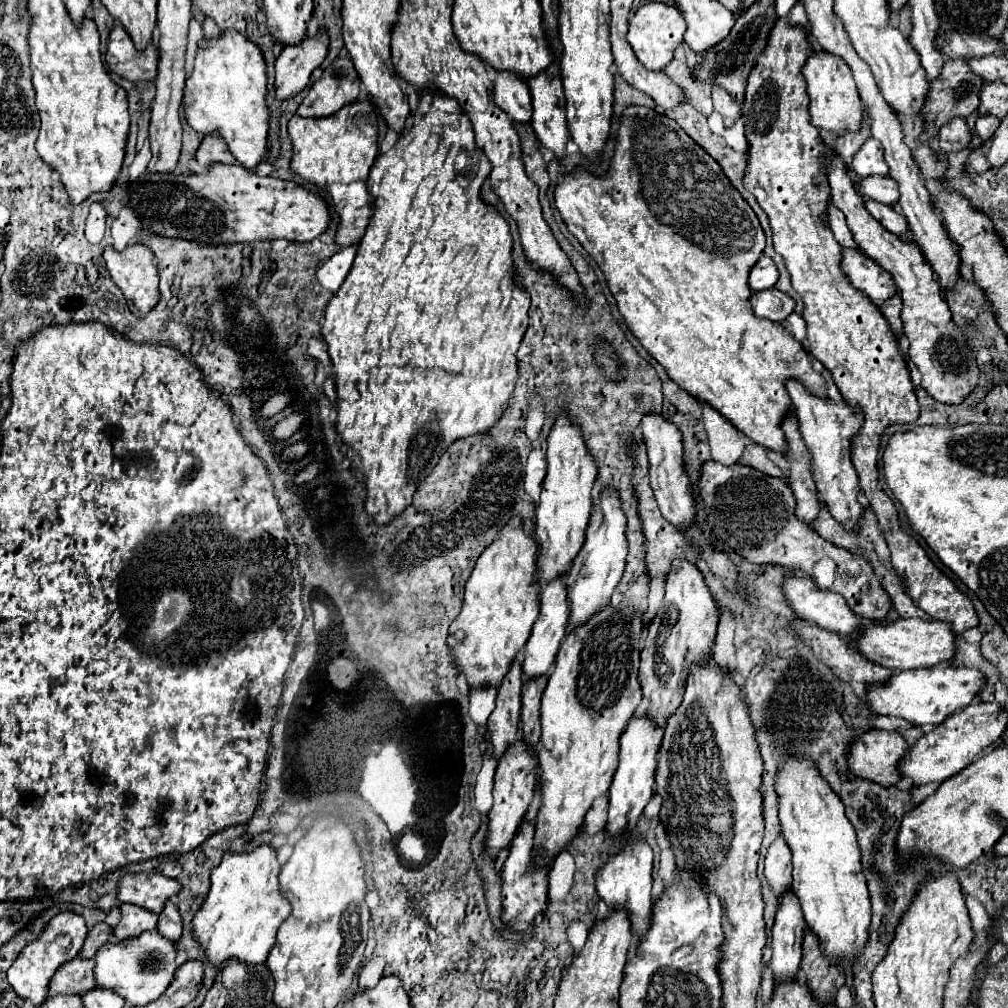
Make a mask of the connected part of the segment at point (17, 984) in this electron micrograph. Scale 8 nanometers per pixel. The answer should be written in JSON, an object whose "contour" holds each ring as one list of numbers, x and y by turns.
{"contour":[[74,911,56,913,48,921,48,925,42,929,42,933,20,951,20,955,16,957,16,961,8,969,8,983,12,985,16,995,22,997,22,999,32,1001,38,1007,48,997,48,981,50,981,50,977,54,975,54,971,62,963,66,963,68,959,74,959,78,955,86,933,88,933,88,927,86,927,82,915,78,915]]}

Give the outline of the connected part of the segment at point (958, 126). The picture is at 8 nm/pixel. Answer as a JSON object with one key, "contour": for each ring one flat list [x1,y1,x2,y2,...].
{"contour":[[952,119,952,123,946,123,940,129,938,145,942,153,956,153,970,145,972,131,964,119]]}

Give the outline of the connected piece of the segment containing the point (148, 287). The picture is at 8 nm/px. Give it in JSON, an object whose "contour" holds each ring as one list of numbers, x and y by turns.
{"contour":[[142,243,128,245,124,251,116,251,114,247,104,249,104,261,106,261,106,267,110,271,110,277,124,293,128,307,138,317,146,315,158,303,158,297,160,297,160,293,158,293,158,269,154,267,152,259,154,259,154,253]]}

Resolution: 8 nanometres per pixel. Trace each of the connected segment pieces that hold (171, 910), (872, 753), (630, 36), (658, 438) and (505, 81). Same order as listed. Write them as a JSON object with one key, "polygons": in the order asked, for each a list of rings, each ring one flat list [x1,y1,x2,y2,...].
{"polygons":[[[166,901,164,911,160,913,158,933,170,941,176,941,182,933,182,917,180,917,180,913,172,901]],[[868,729,848,749,848,771,890,787,900,779,896,775,896,761,904,757,906,749,908,745,898,731]],[[646,3,634,13,634,19,630,21,626,33,626,41,632,45,636,57,644,63,644,67,652,71,660,71,672,61,672,51,682,43,684,31,686,31,686,23,678,7,666,3]],[[644,415,640,421,640,431,644,437,644,445,650,461,650,485,654,489,654,497,660,505,662,515,676,523,676,527,690,527,694,521,694,501,690,495,690,481,684,475,682,467,682,435,676,425,666,421,662,415]],[[494,71,494,101,520,123,526,123,532,117,528,85,514,71]]]}

